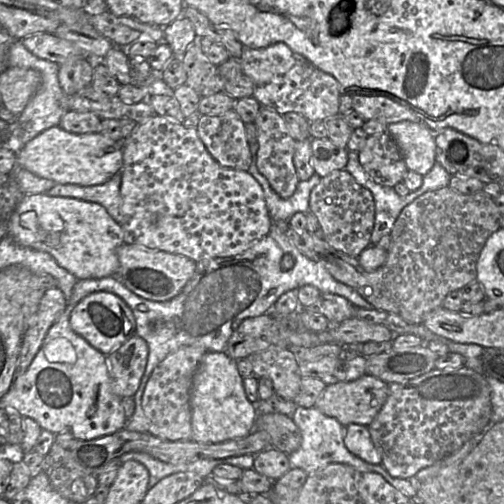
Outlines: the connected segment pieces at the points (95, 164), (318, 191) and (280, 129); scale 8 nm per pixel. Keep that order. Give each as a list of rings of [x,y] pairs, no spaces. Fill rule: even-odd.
[[[59,126],[43,131],[17,153],[17,166],[56,184],[100,185],[121,170],[122,163],[122,142],[98,132],[69,133]]]
[[[345,169],[322,177],[312,189],[309,211],[317,218],[322,238],[334,249],[357,258],[371,244],[375,204],[371,192],[361,186]]]
[[[260,106],[254,124],[257,130],[258,144],[256,167],[275,193],[281,198],[287,199],[294,194],[300,181],[294,166],[296,140],[291,135],[283,115],[272,108]]]

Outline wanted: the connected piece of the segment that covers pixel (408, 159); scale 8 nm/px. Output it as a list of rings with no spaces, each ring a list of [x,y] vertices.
[[[421,120],[387,125],[387,132],[398,144],[408,170],[426,175],[436,163],[435,132]]]

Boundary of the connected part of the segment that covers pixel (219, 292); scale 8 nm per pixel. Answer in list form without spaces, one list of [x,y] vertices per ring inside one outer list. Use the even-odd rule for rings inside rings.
[[[267,235],[237,256],[199,261],[196,263],[192,278],[182,291],[164,302],[152,301],[136,295],[115,276],[77,279],[65,309],[65,313],[69,314],[69,321],[71,311],[83,298],[98,291],[110,292],[119,296],[132,310],[136,322],[135,335],[147,342],[147,364],[139,387],[133,395],[135,409],[131,418],[127,420],[125,427],[128,430],[144,433],[148,431],[148,421],[141,405],[142,395],[152,371],[168,354],[182,346],[190,345],[202,346],[207,352],[224,352],[234,332],[232,328],[234,320],[271,313],[274,303],[289,290],[312,285],[321,294],[337,294],[345,297],[355,307],[375,309],[355,290],[337,281],[321,264],[309,259],[299,250],[291,253],[294,258],[293,268],[283,271],[280,266],[283,255],[284,252],[280,246]]]

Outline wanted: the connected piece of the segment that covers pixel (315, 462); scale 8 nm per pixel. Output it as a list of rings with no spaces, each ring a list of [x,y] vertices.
[[[298,406],[291,417],[301,431],[301,446],[289,455],[290,468],[301,468],[308,475],[325,468],[331,463],[347,464],[363,472],[375,472],[380,474],[389,484],[403,492],[410,498],[416,498],[416,488],[408,479],[395,478],[380,465],[365,462],[352,454],[344,444],[345,427],[335,418],[323,414],[316,407],[304,408]]]

